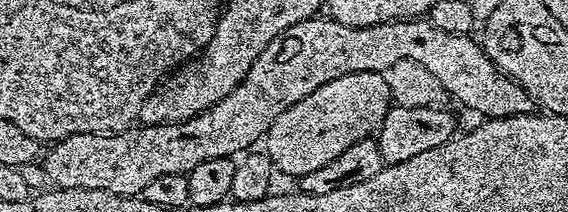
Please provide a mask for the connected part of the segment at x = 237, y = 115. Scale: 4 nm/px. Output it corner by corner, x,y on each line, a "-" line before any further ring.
311,17
288,28
265,50
261,65
246,73
242,80
226,98
213,107
207,107
193,119
181,123
150,123
133,125
127,131
117,131
115,135
95,135
78,133
65,139
55,140
43,156
44,171
53,188
62,191
105,191
111,195
139,196
162,173
182,173
187,175
194,165
210,161
210,157
236,157
265,138
274,121
298,101
310,97
317,83
325,79
334,81
343,75
359,71
385,72
398,61
418,61
426,73
430,73
440,83
440,90
446,96
453,95
464,107
484,115
485,120
509,119
511,115
531,115
534,104
530,96
512,79
507,79
490,61
479,42
472,35
450,35
432,24
431,18
394,19
391,23
379,23
369,27
347,27
330,17

